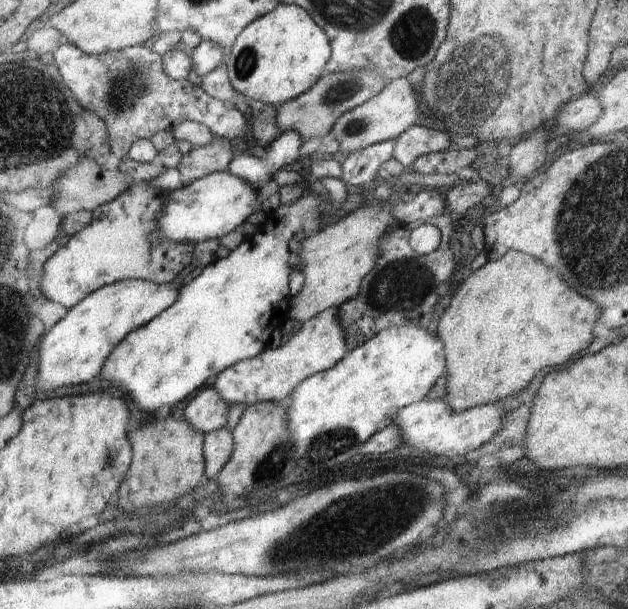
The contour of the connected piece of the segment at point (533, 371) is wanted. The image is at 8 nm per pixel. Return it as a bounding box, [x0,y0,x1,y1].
[435,250,601,411]

